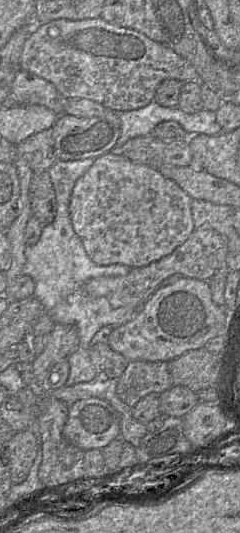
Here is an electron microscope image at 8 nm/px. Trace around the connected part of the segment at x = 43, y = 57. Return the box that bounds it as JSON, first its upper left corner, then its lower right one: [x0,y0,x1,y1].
[20,17,199,112]

